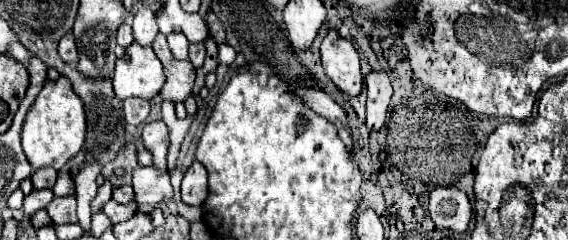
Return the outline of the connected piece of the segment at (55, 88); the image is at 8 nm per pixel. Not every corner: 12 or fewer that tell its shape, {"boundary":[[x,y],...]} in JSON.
{"boundary":[[68,78],[46,80],[24,130],[34,170],[62,166],[86,138]]}

